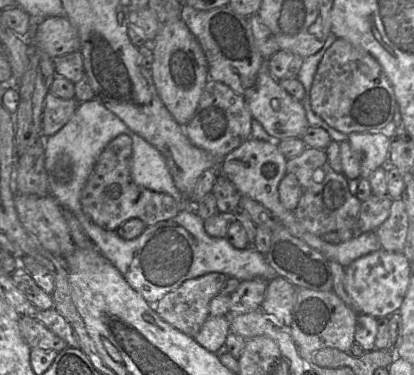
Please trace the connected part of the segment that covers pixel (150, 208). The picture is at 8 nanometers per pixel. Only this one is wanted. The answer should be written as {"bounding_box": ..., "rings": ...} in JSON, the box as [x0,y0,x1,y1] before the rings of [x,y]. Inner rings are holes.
{"bounding_box":[81,134,182,231],"rings":[[[121,134],[111,140],[99,155],[93,170],[81,192],[82,211],[96,225],[115,231],[129,219],[138,218],[146,226],[169,220],[182,210],[172,196],[159,193],[134,183],[131,177],[132,141]]]}

